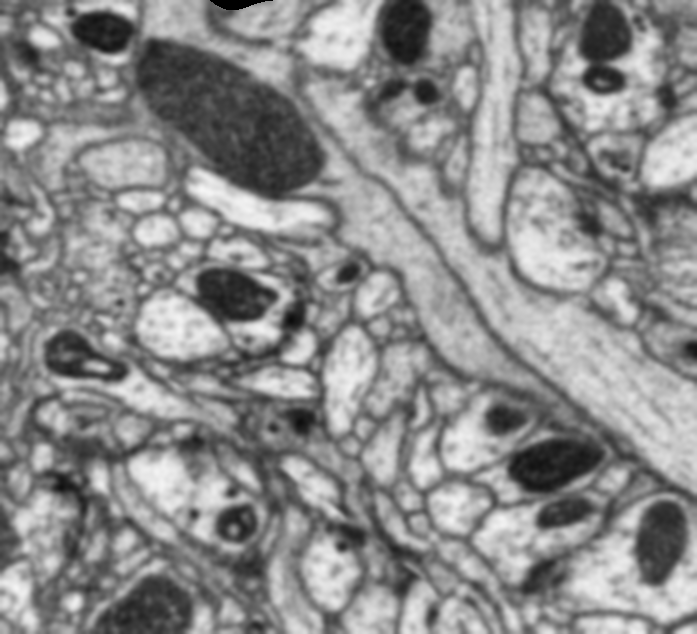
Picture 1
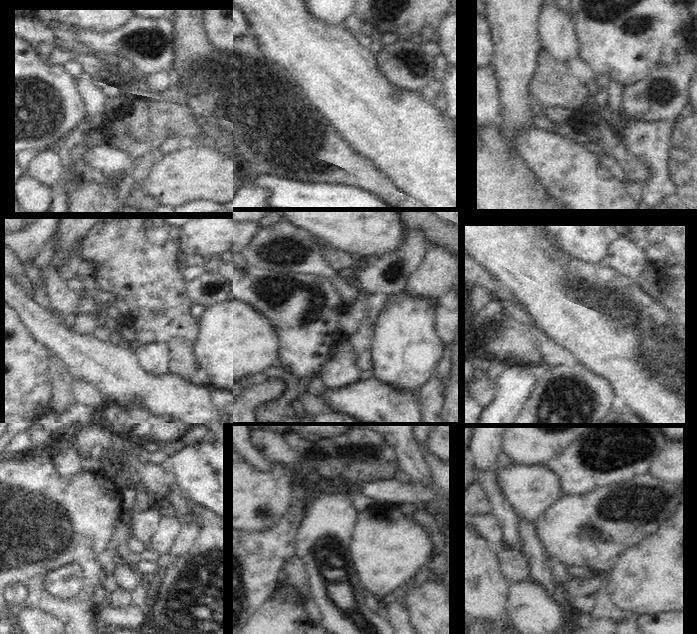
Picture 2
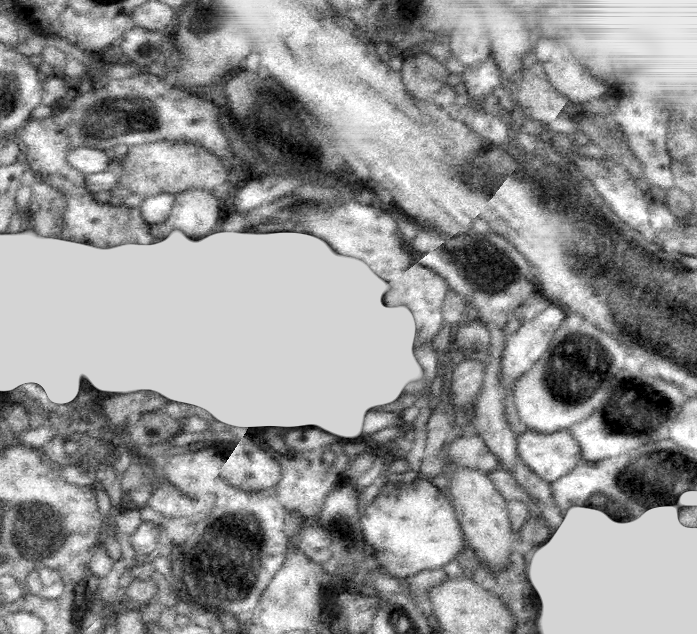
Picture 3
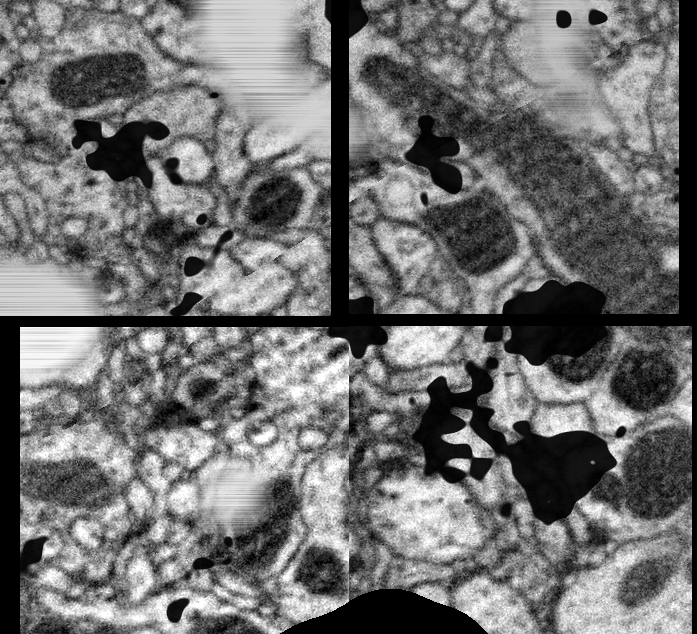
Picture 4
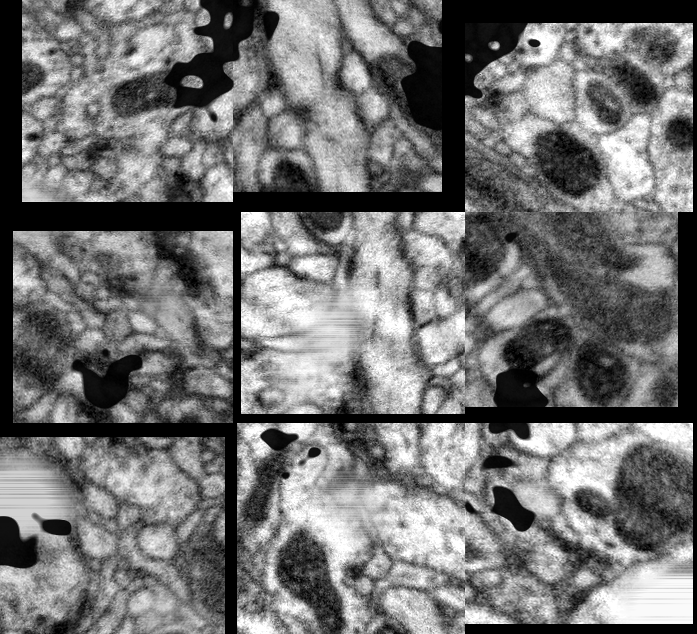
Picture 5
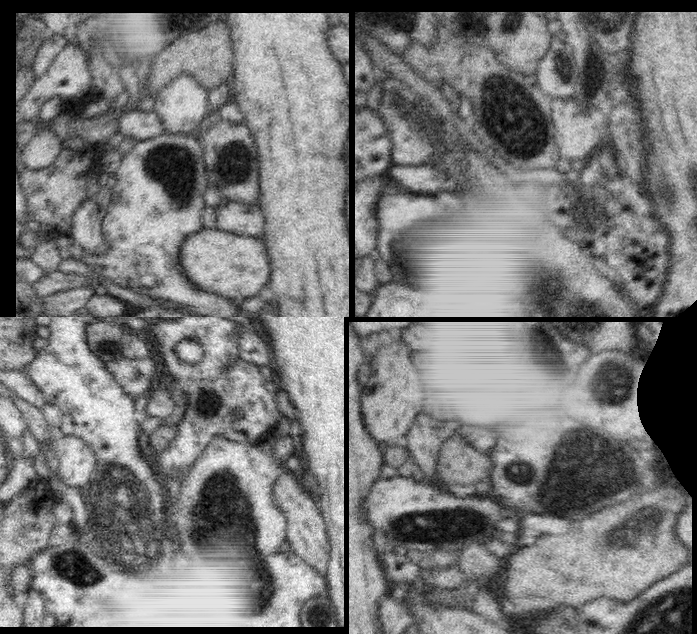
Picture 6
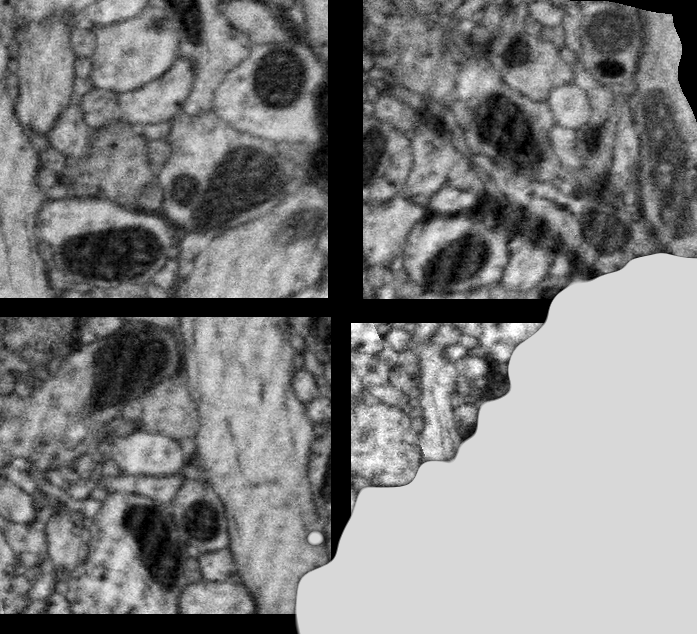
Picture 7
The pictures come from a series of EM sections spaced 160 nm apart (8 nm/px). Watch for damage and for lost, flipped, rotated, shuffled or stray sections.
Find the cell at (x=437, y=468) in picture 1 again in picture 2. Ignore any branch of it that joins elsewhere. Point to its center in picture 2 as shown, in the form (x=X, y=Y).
(x=513, y=387)

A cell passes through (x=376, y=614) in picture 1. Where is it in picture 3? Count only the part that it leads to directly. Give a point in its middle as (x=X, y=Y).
(x=475, y=620)

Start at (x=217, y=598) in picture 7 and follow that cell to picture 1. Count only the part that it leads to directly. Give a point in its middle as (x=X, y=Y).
(x=180, y=332)

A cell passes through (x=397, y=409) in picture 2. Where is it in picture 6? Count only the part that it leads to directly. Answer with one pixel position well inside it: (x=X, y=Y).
(x=398, y=312)

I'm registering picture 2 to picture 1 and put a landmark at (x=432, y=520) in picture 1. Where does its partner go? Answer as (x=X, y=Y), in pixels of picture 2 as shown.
(x=493, y=518)

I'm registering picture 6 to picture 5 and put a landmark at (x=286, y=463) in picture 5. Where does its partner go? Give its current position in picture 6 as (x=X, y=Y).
(x=212, y=421)

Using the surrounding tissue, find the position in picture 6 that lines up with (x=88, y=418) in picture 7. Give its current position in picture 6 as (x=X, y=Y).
(x=136, y=52)

